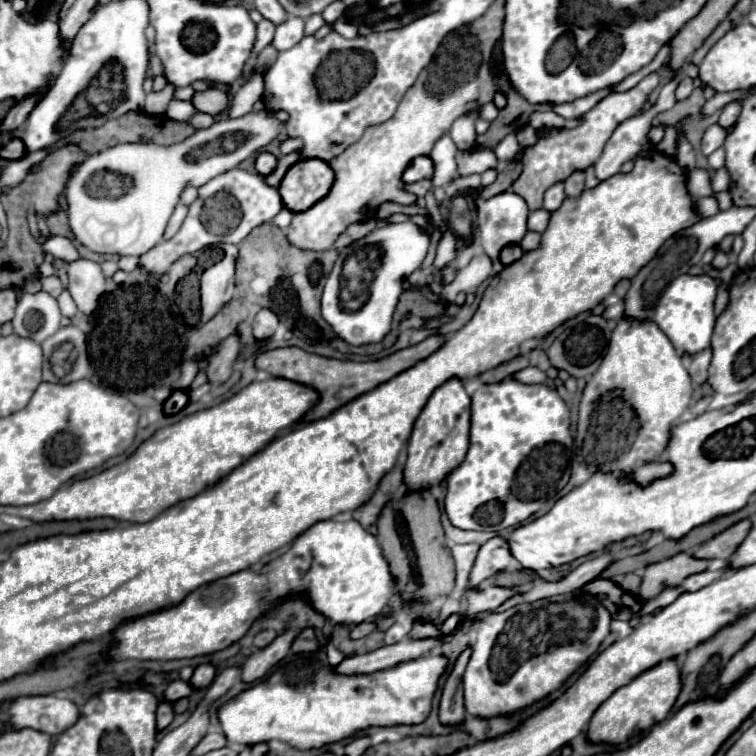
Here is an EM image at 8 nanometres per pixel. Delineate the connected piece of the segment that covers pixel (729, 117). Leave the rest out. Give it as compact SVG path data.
M730 102L730 104L726 104L726 106L724 106L724 110L722 110L722 114L720 114L718 124L720 124L724 130L730 130L730 128L734 126L734 122L736 122L738 114L740 114L740 104L738 104L738 102Z

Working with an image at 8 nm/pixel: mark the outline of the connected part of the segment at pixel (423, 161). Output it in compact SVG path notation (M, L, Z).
M418 156L406 168L406 172L402 176L402 182L404 184L412 184L412 182L418 182L418 180L430 178L430 176L432 176L432 160L430 160L430 156Z

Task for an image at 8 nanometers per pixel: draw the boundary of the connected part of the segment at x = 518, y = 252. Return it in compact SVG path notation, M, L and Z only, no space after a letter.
M510 244L510 246L502 248L502 252L500 252L500 262L502 262L504 266L508 266L508 264L516 262L522 254L524 254L524 250L522 250L518 244Z

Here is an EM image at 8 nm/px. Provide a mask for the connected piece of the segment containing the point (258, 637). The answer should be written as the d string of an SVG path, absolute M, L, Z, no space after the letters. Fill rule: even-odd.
M260 630L260 632L254 634L254 642L252 644L256 648L264 648L264 644L268 646L274 640L274 636L276 636L276 630Z

